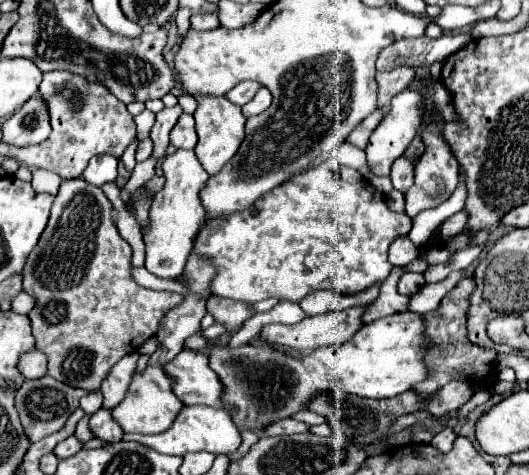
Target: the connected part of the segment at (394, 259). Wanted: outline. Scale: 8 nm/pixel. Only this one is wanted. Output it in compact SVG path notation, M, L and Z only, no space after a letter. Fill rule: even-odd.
M400 237L396 239L392 245L390 245L390 255L388 255L388 261L392 265L408 265L412 263L414 259L418 257L418 247L414 247L414 243L408 239L408 237Z

